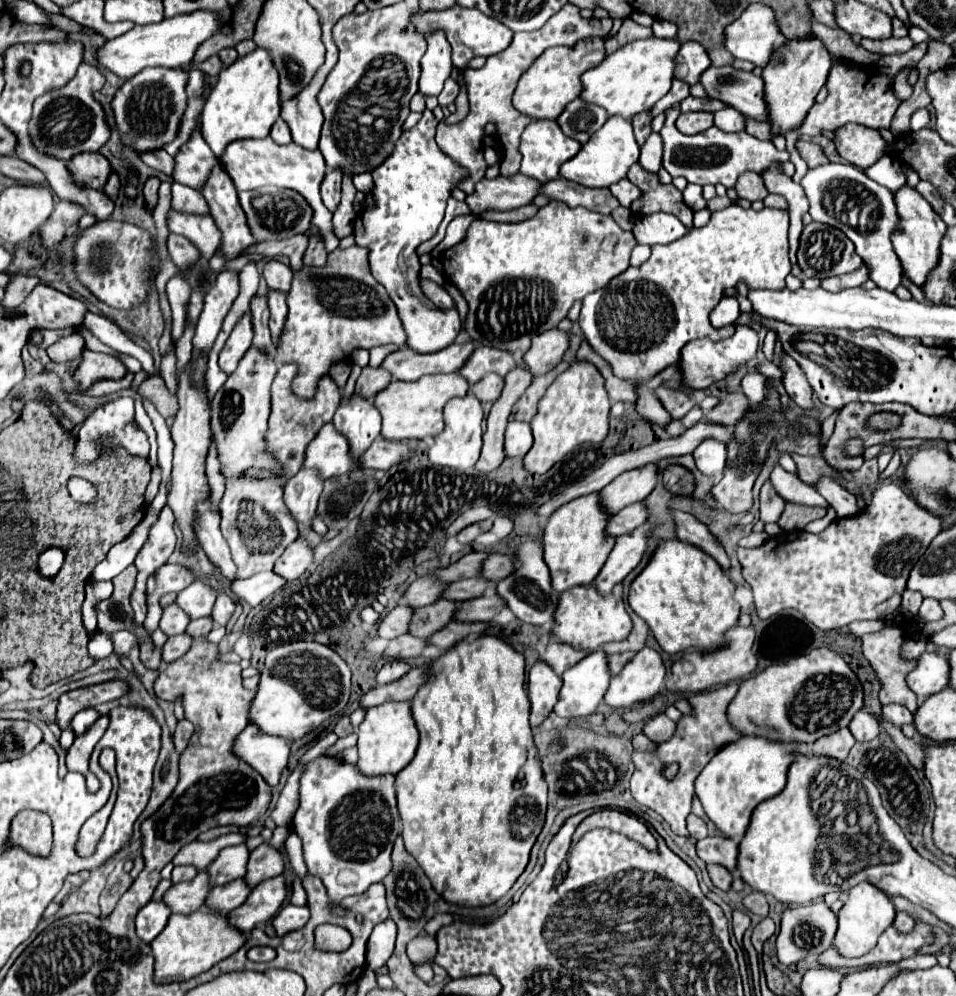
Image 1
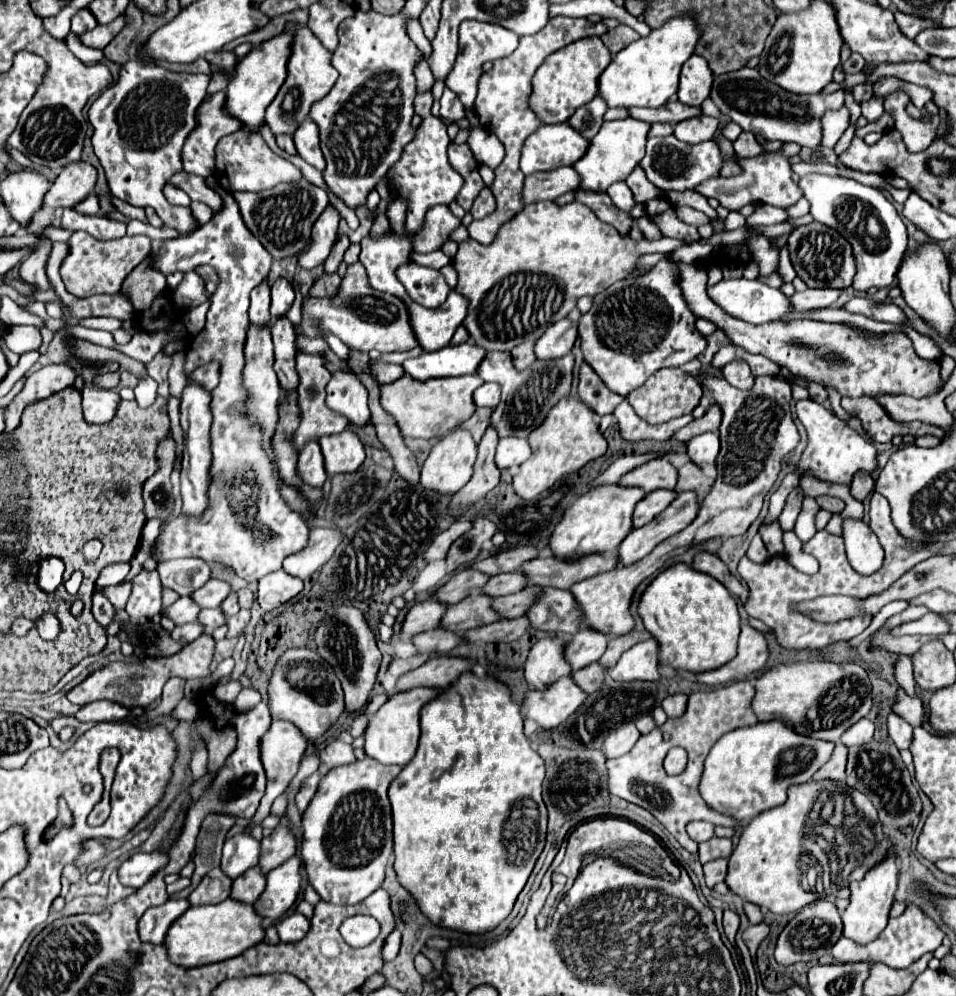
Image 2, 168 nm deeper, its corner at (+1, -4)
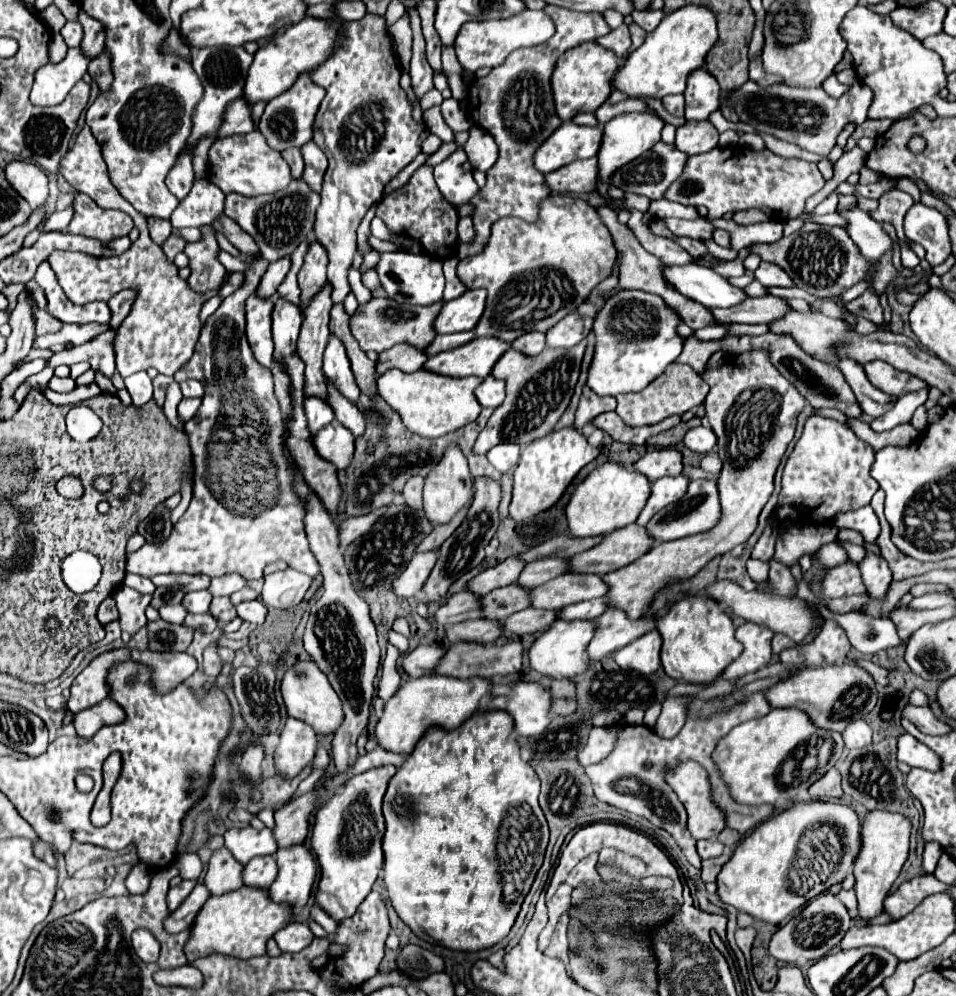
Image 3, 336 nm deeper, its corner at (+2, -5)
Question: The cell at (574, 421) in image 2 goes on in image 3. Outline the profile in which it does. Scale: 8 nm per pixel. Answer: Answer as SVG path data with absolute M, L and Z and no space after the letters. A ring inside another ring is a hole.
M563 428L559 432L551 432L541 440L535 440L525 446L521 454L519 466L515 468L515 484L513 484L513 500L509 506L511 518L521 524L541 512L547 512L551 506L559 502L565 488L577 476L577 472L599 456L599 448L587 444L585 436L575 428Z

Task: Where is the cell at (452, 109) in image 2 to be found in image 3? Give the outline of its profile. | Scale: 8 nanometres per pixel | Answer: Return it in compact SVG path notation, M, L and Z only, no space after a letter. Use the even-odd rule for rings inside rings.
M449 98L449 100L443 100L441 104L441 112L443 112L443 118L445 122L451 126L453 132L463 132L463 130L469 130L473 126L473 120L469 116L469 112L465 112L457 100Z

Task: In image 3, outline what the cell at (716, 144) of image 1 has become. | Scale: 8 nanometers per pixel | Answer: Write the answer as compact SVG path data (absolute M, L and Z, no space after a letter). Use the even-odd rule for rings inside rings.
M657 142L651 150L647 150L633 162L615 170L609 184L615 188L621 188L627 194L639 194L639 196L647 196L649 200L659 200L663 196L663 190L667 190L667 186L671 186L671 182L675 182L675 178L679 178L679 174L683 172L685 160L687 160L687 154L675 150L673 144Z

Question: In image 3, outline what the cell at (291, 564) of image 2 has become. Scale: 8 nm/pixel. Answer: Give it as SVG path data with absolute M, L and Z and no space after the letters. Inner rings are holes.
M387 506L383 508L377 508L365 516L357 516L357 518L345 518L339 526L339 542L341 542L341 548L345 548L347 544L355 542L357 538L361 538L363 534L367 534L371 530L371 526L381 520L383 516L387 514Z

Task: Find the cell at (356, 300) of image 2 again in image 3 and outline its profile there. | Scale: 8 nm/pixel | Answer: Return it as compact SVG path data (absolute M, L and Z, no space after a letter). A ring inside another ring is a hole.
M373 298L371 302L363 304L357 308L357 314L351 316L351 332L355 336L355 340L359 342L361 350L369 352L383 352L395 344L411 344L411 346L419 346L419 348L427 348L437 332L433 328L435 318L439 316L441 308L443 308L443 300L431 304L431 306L413 306L413 304L399 304L395 300L389 298Z

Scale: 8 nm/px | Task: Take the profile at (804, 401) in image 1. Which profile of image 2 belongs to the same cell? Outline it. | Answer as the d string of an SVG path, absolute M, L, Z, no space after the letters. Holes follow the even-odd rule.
M800 399L796 401L796 413L810 437L808 449L804 451L800 465L798 465L800 473L812 473L818 479L832 481L832 483L850 483L858 469L864 469L868 473L876 469L874 445L862 435L858 435L854 429L850 429L842 419L832 415L826 407L822 407L820 403L812 399Z

